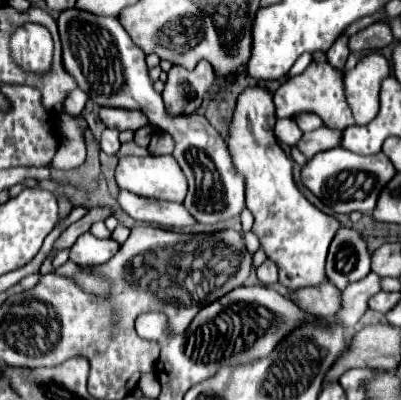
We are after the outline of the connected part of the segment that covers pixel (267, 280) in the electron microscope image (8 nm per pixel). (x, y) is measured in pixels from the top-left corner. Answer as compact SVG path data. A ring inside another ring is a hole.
M265 261L259 269L257 269L257 279L263 283L263 285L275 285L277 283L277 267L271 263L271 261Z

